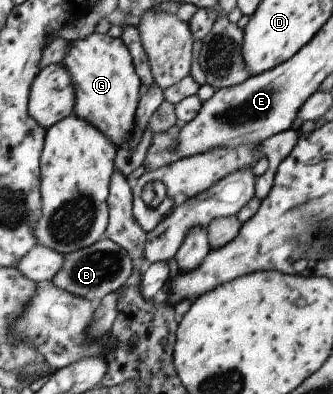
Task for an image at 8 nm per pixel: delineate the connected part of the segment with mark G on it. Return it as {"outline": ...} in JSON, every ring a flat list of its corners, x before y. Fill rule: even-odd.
{"outline":[[95,32,69,42,68,53,60,63,67,69,75,91,72,113,93,125,117,148,125,147,136,126,134,115,142,88,129,51,120,38]]}

